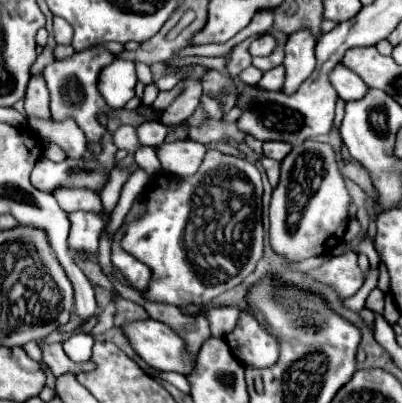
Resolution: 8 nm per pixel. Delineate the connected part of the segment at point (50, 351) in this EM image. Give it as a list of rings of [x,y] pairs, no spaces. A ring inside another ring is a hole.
[[[40,339],[38,345],[40,345],[40,349],[42,349],[42,359],[44,359],[44,363],[48,365],[48,369],[50,369],[56,377],[62,375],[62,373],[66,373],[66,371],[80,373],[80,371],[90,371],[90,369],[94,369],[94,365],[92,365],[90,361],[86,361],[86,363],[72,363],[72,361],[66,357],[66,353],[64,353],[62,343],[48,343],[46,339]]]

